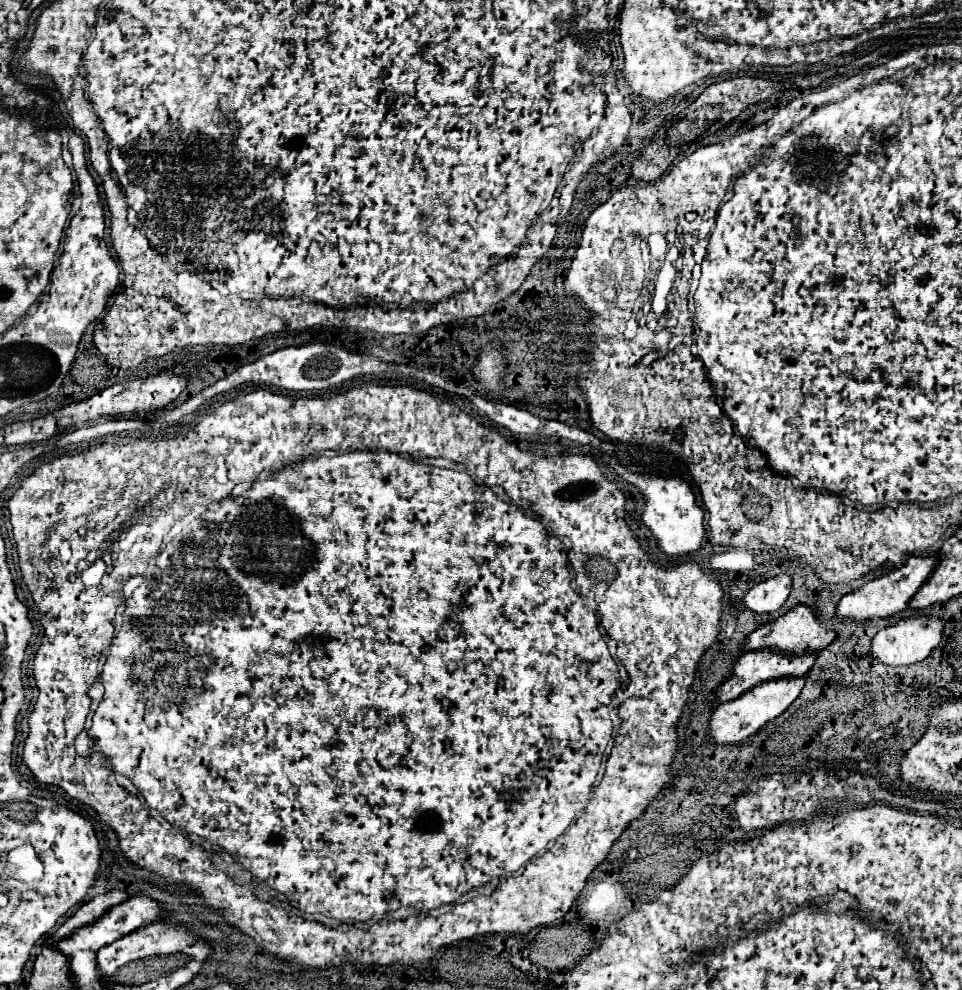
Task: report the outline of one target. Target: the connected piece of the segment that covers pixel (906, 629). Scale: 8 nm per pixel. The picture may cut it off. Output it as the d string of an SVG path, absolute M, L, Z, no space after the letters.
M914 616L914 618L904 618L896 622L894 626L888 626L880 630L870 644L872 658L880 660L882 664L888 666L910 666L916 662L922 662L928 658L928 654L938 646L940 642L940 632L942 632L942 620L940 616Z

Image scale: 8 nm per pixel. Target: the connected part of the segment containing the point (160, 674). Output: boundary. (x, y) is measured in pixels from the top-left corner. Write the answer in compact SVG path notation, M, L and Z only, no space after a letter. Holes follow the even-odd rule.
M434 378L434 388L432 388L432 384L430 384L430 392L428 392L428 390L418 390L418 388L410 388L410 386L394 386L394 388L392 388L392 386L376 386L376 384L366 384L366 386L360 386L360 388L354 388L354 390L350 390L350 392L346 392L346 394L340 394L340 396L332 396L332 398L290 398L290 396L284 396L284 394L274 394L274 392L270 392L270 390L254 390L254 392L250 392L250 394L246 394L246 396L238 396L238 398L230 398L230 402L220 402L220 404L216 404L216 406L210 406L210 404L208 404L208 402L204 402L204 404L200 404L200 406L198 406L198 408L196 408L196 410L194 410L194 412L188 412L188 402L186 402L186 404L180 404L180 406L178 406L178 426L170 426L170 428L166 428L166 430L146 430L146 432L144 432L144 434L140 434L140 436L138 436L138 438L134 438L134 442L128 442L128 444L108 444L108 442L106 442L106 444L102 444L102 446L96 446L96 448L92 448L92 450L88 450L88 452L82 452L82 454L74 454L74 456L68 456L68 454L64 454L64 456L60 456L60 458L56 458L56 460L52 460L52 462L48 462L48 464L44 464L44 466L40 466L40 468L38 468L38 470L36 470L36 472L34 472L34 474L32 474L32 476L28 476L28 478L26 478L26 482L24 482L24 484L22 484L22 486L20 486L20 488L18 488L18 490L16 490L16 492L14 492L14 496L12 496L12 498L10 498L10 502L8 502L8 510L10 510L10 522L12 522L12 532L14 532L14 540L16 540L16 546L18 546L18 562L20 562L20 572L22 572L22 580L24 580L24 582L26 582L26 586L28 586L28 590L30 590L30 594L32 594L32 598L34 598L34 602L36 602L36 606L38 606L38 612L40 612L40 622L42 622L42 626L44 626L44 638L42 638L42 644L40 644L40 648L38 648L38 652L36 652L36 658L34 658L34 678L36 678L36 686L38 686L38 692L40 692L40 694L38 694L38 698L36 698L36 704L34 704L34 712L32 712L32 714L30 714L30 718L28 718L28 726L30 726L30 734L28 734L28 738L26 738L26 742L24 742L24 754L22 754L22 758L24 758L24 764L26 764L26 766L28 766L28 768L30 768L30 770L32 770L32 774L34 774L34 776L36 776L36 780L38 780L38 782L44 782L44 784L54 784L54 786L60 786L60 788L64 788L64 790L66 790L66 792L68 792L68 794L70 794L70 796L72 796L72 798L78 798L78 800L80 800L80 802L84 802L84 804L90 804L90 806L92 806L92 808L94 808L94 810L96 810L96 812L98 812L98 814L100 814L100 818L102 818L102 820L104 820L104 822L106 822L106 824L110 824L110 826L112 826L112 828L114 828L114 830L116 830L116 834L118 834L118 838L120 838L120 848L122 848L122 852L124 852L124 854L126 854L126 858L128 858L128 860L132 860L132 862L134 862L134 864L136 864L136 866L140 866L140 868L148 868L148 870L154 870L154 872L160 872L160 874L162 874L162 876L164 876L164 878L166 878L166 882L168 882L168 884L180 884L180 882L182 882L182 884L188 884L188 886L192 886L192 888L194 888L194 890L196 890L196 892L200 892L200 894L202 894L202 896L204 896L204 900L206 900L206 906L214 906L214 908L220 908L220 910L222 910L222 912L224 912L224 916L226 916L226 920L228 920L228 922L230 922L230 924L232 924L232 926L236 926L236 928L238 928L238 930L242 930L242 932L244 932L244 934L248 934L248 936L252 936L252 938L254 938L254 940L256 940L256 942L258 942L258 946L262 946L262 948L266 948L266 950L270 950L270 952L272 952L272 954L278 954L278 956L280 956L280 958L286 958L286 960L294 960L294 962L296 962L296 964L298 964L298 966L300 966L300 968L308 968L308 969L315 969L315 968L321 968L321 967L322 967L322 968L326 968L326 967L327 967L327 966L328 966L328 965L329 965L329 963L335 963L335 965L340 965L340 964L339 964L339 963L341 963L341 957L342 957L342 955L343 955L343 957L342 957L342 958L352 958L352 960L354 960L354 962L355 962L355 964L359 964L359 965L360 965L360 966L375 966L375 965L379 965L379 966L380 966L380 964L392 964L392 962L402 962L402 964L414 964L414 962L418 962L418 960L426 960L426 958L430 958L430 956L432 956L432 954L434 954L434 952L436 952L436 950L438 950L438 948L440 948L440 946L446 946L446 944L456 944L456 942L458 942L458 940L466 940L466 938L474 938L474 936L480 936L480 934L492 934L492 932L494 932L494 934L526 934L526 932L528 932L528 930L530 930L530 928L534 928L534 926L540 926L540 924L552 924L552 922L556 922L556 920L560 920L560 918L564 918L564 916L566 916L566 914L567 914L567 913L568 913L568 910L570 910L570 906L572 906L572 904L574 904L574 900L576 900L576 898L578 898L578 894L580 894L580 890L582 890L582 888L584 888L584 882L586 882L586 880L588 880L588 878L590 878L590 874L592 874L592 870L594 870L594 868L596 868L596 866L598 866L598 864L600 864L600 862L602 862L602 860L604 860L604 858L606 858L606 854L608 854L608 852L610 852L610 846L612 846L612 844L614 844L614 842L616 842L616 840L618 840L618 836L620 836L620 834L622 834L622 830L624 830L624 828L626 828L626 826L628 826L628 822L630 822L630 820L632 820L632 818L636 818L636 816L640 816L640 814L642 814L642 812L644 812L644 808L646 808L646 806L648 806L648 802L650 802L650 800L652 800L652 798L654 798L654 796L656 796L656 794L658 794L658 792L660 792L660 790L662 790L662 786L664 786L664 784L666 784L666 782L668 782L668 776L670 776L670 772L672 772L672 770L670 770L670 764L672 764L672 756L674 756L674 752L676 752L676 730L674 730L674 726L676 726L676 722L678 722L678 718L680 718L680 714L682 714L682 708L684 708L684 702L686 702L686 700L688 700L688 690L690 690L690 686L692 686L692 680L694 680L694 670L696 670L696 662L698 662L698 658L700 658L700 656L702 656L702 652L704 652L704 650L706 650L706 648L710 648L710 646L712 646L712 644L714 644L714 642L716 642L716 636L718 636L718 622L720 622L720 612L722 612L722 608L720 608L720 602L722 602L722 588L720 588L720 584L718 584L718 580L714 580L714 578L712 578L712 576L708 576L708 574L704 574L704 572L702 572L702 568L700 568L700 566L698 566L698 564L696 564L696 562L692 562L692 560L688 560L688 562L684 562L684 564L674 564L674 560L668 560L668 558L666 558L666 556L664 556L664 554L662 554L662 552L660 552L660 550L658 550L658 548L656 548L656 542L654 542L654 540L656 540L656 538L654 538L654 536L652 536L652 534L648 534L648 528L644 528L644 526L642 526L642 524L640 524L640 504L644 504L644 496L640 496L640 490L642 490L642 484L644 484L644 480L646 480L646 476L654 476L654 474L638 474L638 472L636 472L636 470L634 470L634 462L632 462L632 458L630 458L630 456L628 456L628 454L616 454L616 444L614 444L614 442L612 442L612 440L608 440L608 438L606 438L606 436L604 436L604 434L602 434L602 432L600 432L600 430L596 430L596 428L594 428L594 424L592 424L592 420L590 420L590 416L584 416L584 436L582 436L582 444L584 444L584 446L580 446L580 450L578 450L578 444L570 444L570 442L566 442L566 446L564 446L564 442L562 442L562 444L560 444L560 440L556 440L556 438L544 438L544 436L516 436L516 434L514 434L514 432L506 432L506 428L504 428L504 426L500 426L500 424L496 424L496 422L494 422L494 420L490 420L490 416L488 416L488 414L484 414L484 412L482 412L482 410L480 410L480 408L478 408L478 406L476 406L476 404L466 404L466 402L468 402L468 398L470 398L470 386L466 386L466 388L464 388L464 384L456 384L456 398L452 398L452 400L448 400L448 398L446 398L446 396L444 396L444 390L446 390L446 388L442 388L442 384L440 384L440 382L438 382L438 380L436 380L436 378ZM558 448L576 448L576 450L572 450L572 452L562 452L562 454L560 454L560 452L558 452ZM324 450L336 450L336 452L348 452L348 454L338 454L338 456L332 456L332 458L326 458L326 456L314 456L314 458L306 458L306 460L304 460L304 457L307 457L307 456L309 456L309 455L311 455L311 454L316 454L316 452L324 452ZM352 450L386 450L386 452L352 452ZM390 452L396 452L396 454L410 454L410 456L412 456L412 458L438 458L438 456L442 456L442 458L448 458L448 460L454 460L454 462L458 462L458 464L464 464L464 466L466 466L466 472L468 472L468 474L470 474L470 476L468 476L468 474L462 474L462 472L456 472L456 470L450 470L450 468L438 468L438 466L430 466L430 464L424 464L424 462L418 462L418 460L404 460L404 458L400 458L400 456L396 456L396 454L390 454ZM492 486L500 486L500 488L504 488L504 492L506 492L506 496L508 496L508 498L510 498L510 500L512 500L512 502L520 502L520 500L524 500L524 502L530 502L530 508L532 508L532 510L534 510L534 516L536 516L536 518L540 518L540 522L542 522L542 524L544 524L544 526L542 526L542 524L540 524L540 522L538 522L538 520L536 520L536 518L534 518L534 516L532 516L532 512L528 512L528 510L524 510L524 508L520 508L520 506L516 506L516 504L512 504L512 502L504 502L504 500L502 500L502 498L498 498L498 496L496 496L496 494L494 494L494 492L492 492ZM548 532L552 532L552 534L556 534L556 536L564 536L564 538L568 538L568 540L570 540L570 542L572 542L572 548L570 548L570 552L568 552L568 562L566 562L566 556L562 556L562 550L564 550L564 546L562 546L562 542L560 542L560 540L558 540L558 538L556 538L556 536L552 536L552 534L548 534ZM104 546L106 546L106 548L110 548L110 550L112 550L112 552L104 552L104 562L116 562L116 570L114 570L114 571L110 571L110 572L107 572L107 574L104 574L104 575L103 575L103 576L102 576L102 577L101 577L101 578L99 578L99 577L98 577L98 578L97 578L97 579L96 579L96 577L95 577L95 574L94 574L94 575L93 575L93 574L85 574L85 571L86 571L86 570L87 570L87 569L88 569L88 567L89 567L89 566L90 566L90 565L91 565L91 564L93 564L93 563L94 563L94 561L95 561L95 559L96 559L96 558L97 558L97 556L98 556L98 554L99 554L99 550L100 550L100 548L104 548ZM568 566L570 566L570 568L572 568L572 570L574 570L574 580L576 580L576 586L578 586L578 592L580 592L580 594L582 594L582 596L580 596L580 594L578 594L578 592L576 592L576 590L574 590L574 588L572 588L572 584L570 584L570 582L572 582L572 576L570 576L570 568L568 568ZM136 576L142 576L142 586L138 586L138 588L136 588L136 590L132 590L132 596L128 596L128 598L122 598L122 590L123 590L123 586L124 586L124 584L128 584L128 580L132 580L132 578L136 578ZM584 590L592 590L592 596L594 596L594 602L596 602L596 610L598 610L598 614L600 614L600 624L602 624L602 628L604 628L604 630L606 630L606 634L608 634L608 638L612 638L612 640L616 640L616 644L618 644L618 650L616 650L616 656L618 656L618 660L620 660L620 662L622 662L622 664L624 664L624 668L626 668L626 672L628 672L628 684L624 684L624 686L622 686L622 688L620 688L620 690L618 690L618 686L620 686L620 682L622 682L622 680L620 680L620 674L618 674L618 666L616 666L616 662L614 662L614 658L612 658L612 656L610 656L610 652L608 652L608 646L606 646L606 642L604 642L604 638L602 638L602 634L600 634L600 630L598 630L598 620L596 620L596 614L594 614L594 610L592 610L592 608L588 608L588 606L586 606L586 602L584 602ZM120 604L124 604L124 614L122 614L122 616L120 616L120 620L122 620L122 624L120 624L120 626L116 626L116 608L118 608L118 606L120 606ZM108 646L110 646L110 650L108 650L108 654L106 654L106 662L104 662L104 668L102 668L102 676L100 676L100 682L102 682L102 684L104 684L104 688L106 688L106 692L104 692L104 698L102 698L102 702L100 702L100 704L98 704L98 710L96 710L96 712L94 712L94 718L92 718L92 726L90 726L90 730L88 730L88 734L90 734L90 740L92 740L92 748L94 748L94 750L100 750L100 752L90 752L90 754L88 754L88 756L84 756L84 758L82 758L82 756L78 756L78 754L76 754L76 750L74 750L74 746L72 746L72 740L74 740L74 738L76 738L76 736L78 736L78 734L80 734L80 732L82 732L82 728L84 728L84 722L86 722L86 716L88 716L88 712L90 712L90 706L92 706L92 700L90 700L90 696L88 696L88 690L90 690L90 686L92 686L92 684L94 684L94 682L96 682L96 680L98 680L98 662L100 662L100 656L102 656L102 654L104 654L104 650L106 650L106 648L108 648ZM610 698L612 698L612 700L614 700L614 702L618 702L618 706L616 706L616 710L618 710L618 714L620 714L620 718L622 718L622 724L620 724L620 730L618 730L618 736L616 736L616 738L614 738L614 748L612 748L612 752L610 752L610 755L609 755L609 756L608 756L608 758L607 758L607 760L608 760L608 762L607 762L607 761L606 761L606 763L605 763L605 765L604 765L604 767L603 767L603 763L602 763L602 764L601 764L601 767L600 767L600 762L603 762L603 761L602 761L602 754L604 754L604 748L606 748L606 744L608 744L608 740L610 740L610 732L612 732L612 722L610 722L610 716L608 716L608 704L610 704ZM110 762L112 762L112 768L114 768L114 770L116 770L116 772L120 772L120 774L124 774L124 776L128 776L128 778L130 778L130 780L132 780L132 782L134 782L134 784L136 784L136 786L138 786L138 788L140 788L140 794L142 794L142 796L144 796L144 798L142 798L142 796L130 796L130 794L128 794L128 792L126 792L126 790L124 790L124 788L122 788L122 786L120 786L120 784L118 784L118 782L116 782L116 778L114 778L114 770L112 770L112 768L110 768ZM148 806L150 806L150 808L156 808L156 810L160 810L160 814L162 814L162 816L164 816L164 818L166 818L166 820L168 820L168 822L170 822L170 824L174 824L174 826L176 826L176 828L180 828L180 830L182 830L182 832L186 832L186 834L198 834L198 836L202 836L202 838L208 838L208 840L210 840L210 842L216 842L216 844L218 844L218 850L222 850L222 852L228 852L228 854L232 854L232 856L234 856L234 860L236 860L236 862L242 862L242 864L244 864L244 868L246 868L246 870L250 870L250 872L252 872L252 876L254 876L254 878L256 878L256 880L258 880L258 882L266 882L266 884L268 884L268 886L270 886L270 888L274 888L274 890L278 890L278 892L284 892L284 894L286 894L286 896L288 896L288 900L290 900L290 902L292 902L292 904L294 904L294 906L296 906L296 908L300 908L300 910L302 910L302 912L306 912L306 914L310 914L310 912L320 912L320 914L324 914L324 916L330 916L330 918L338 918L338 920L342 920L342 922L356 922L356 920L360 920L360 922L366 922L366 920L370 920L370 918L372 918L372 916L376 916L376 914L384 914L384 912L390 912L390 910L398 910L398 908L400 908L400 906L420 906L420 904L422 904L422 908L426 908L426 910L434 910L434 908L440 908L440 906L442 906L442 904L448 904L448 902L454 902L454 900L456 900L456 898L458 898L458 896L460 896L460 894L462 894L462 892L468 892L468 890L472 890L472 888L476 888L476 886L480 886L480 884L484 884L484 882L486 882L486 880L490 880L490 878L495 878L495 879L498 879L498 886L496 886L496 888L494 888L494 890L492 890L492 894L490 894L490 896L484 896L484 894L480 894L480 896L478 896L478 898L476 898L476 902L474 902L474 900L468 900L468 902L464 902L464 904L456 904L456 906L454 906L454 908L453 908L453 905L444 905L444 906L443 906L443 907L441 907L441 911L440 911L440 912L438 912L438 911L433 911L433 916L430 916L430 914L422 914L422 912L420 912L420 914L414 914L414 916L410 916L410 918L404 918L404 920L392 920L392 918L388 918L388 920L380 920L380 922L376 922L376 924L372 924L372 925L371 925L371 924L370 924L370 922L368 922L368 923L366 923L366 924L364 924L364 925L363 925L363 926L362 926L362 928L363 928L363 929L364 929L364 930L362 930L362 928L360 928L360 924L338 924L338 926L334 926L334 928L332 928L332 927L333 927L333 924L334 924L334 923L336 923L336 922L335 922L335 919L334 919L334 920L333 920L333 919L329 919L329 920L327 920L327 919L326 919L326 918L324 918L324 917L318 917L318 918L316 918L316 921L318 921L318 922L312 922L312 920L302 920L302 918L298 918L298 912L296 912L296 910L294 910L294 908L292 908L292 906L280 906L280 902L276 902L276 898L274 898L274 896L270 896L270 898L268 898L268 900L265 900L265 899L267 899L267 897L266 897L266 896L267 896L267 892L265 892L265 890L264 890L264 894L265 894L265 895L264 895L264 896L262 896L262 895L259 895L259 897L260 897L260 898L258 898L258 896L256 896L256 892L254 892L254 888L260 888L260 886L256 886L256 884L254 884L254 882L256 882L256 880L251 880L251 873L250 873L250 872L248 872L248 871L245 871L245 870L244 870L244 869L243 869L243 867L242 867L242 865L241 865L241 864L239 864L239 863L233 863L233 861L232 861L232 860L231 860L231 858L230 858L230 859L229 859L229 860L228 860L228 859L223 859L223 858L216 858L216 854L220 854L220 852L214 852L214 850L204 850L204 848L202 848L202 846L200 846L200 844L198 844L198 842L192 842L192 840L190 840L190 838L188 838L188 836L186 836L186 834L182 834L182 832L166 832L166 828L164 828L164 826L160 826L160 824L158 824L158 822L156 822L156 820L154 820L154 818L152 818L152 816L150 816L150 808L148 808ZM523 866L525 866L525 868L524 868L524 874L521 874L521 875L519 875L519 876L516 876L516 875L515 875L515 874L516 874L516 872L517 872L517 871L518 871L518 870L519 870L519 869L520 869L520 868L521 868L521 867L523 867Z

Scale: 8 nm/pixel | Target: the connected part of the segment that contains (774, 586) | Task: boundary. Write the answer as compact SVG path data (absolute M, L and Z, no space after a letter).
M786 574L768 578L748 590L748 594L744 596L744 606L756 614L776 612L786 602L790 588L792 588L792 578Z

